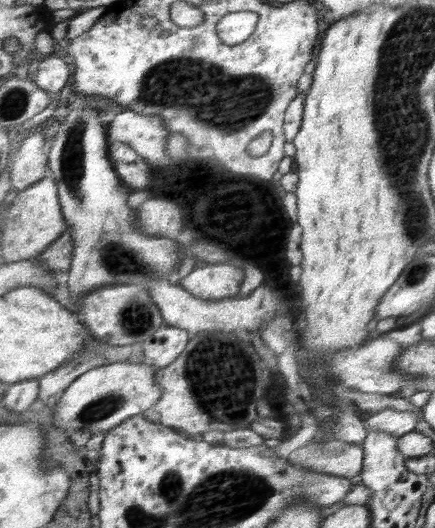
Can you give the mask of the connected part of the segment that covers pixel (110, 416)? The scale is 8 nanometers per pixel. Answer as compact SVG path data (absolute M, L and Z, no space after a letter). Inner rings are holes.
M114 362L109 363L108 365L102 365L100 367L90 368L88 372L86 372L78 379L74 380L72 384L66 388L66 391L61 394L61 400L59 401L59 408L57 409L57 414L55 415L55 427L59 427L60 429L66 429L70 432L73 430L78 431L91 431L93 434L99 432L105 432L110 430L118 425L122 424L123 421L128 420L129 417L142 415L145 409L152 408L154 404L157 403L158 400L161 399L162 390L161 387L155 383L155 374L152 374L152 370L150 370L150 366L142 362L142 364L130 364L130 362Z

